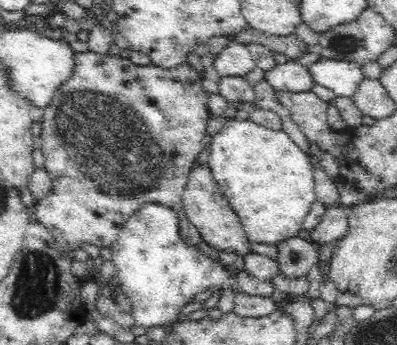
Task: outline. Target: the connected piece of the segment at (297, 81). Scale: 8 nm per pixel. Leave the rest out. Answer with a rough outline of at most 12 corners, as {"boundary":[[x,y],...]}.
{"boundary":[[293,59],[265,72],[274,89],[301,93],[315,85],[310,69]]}

